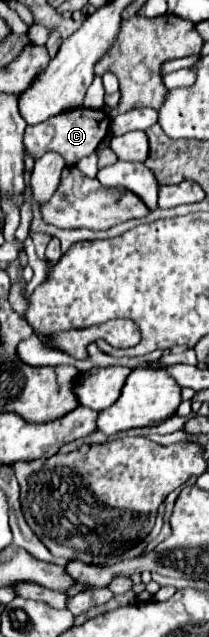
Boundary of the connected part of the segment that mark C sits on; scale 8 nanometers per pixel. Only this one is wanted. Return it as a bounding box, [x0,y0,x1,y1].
[24,107,110,167]

